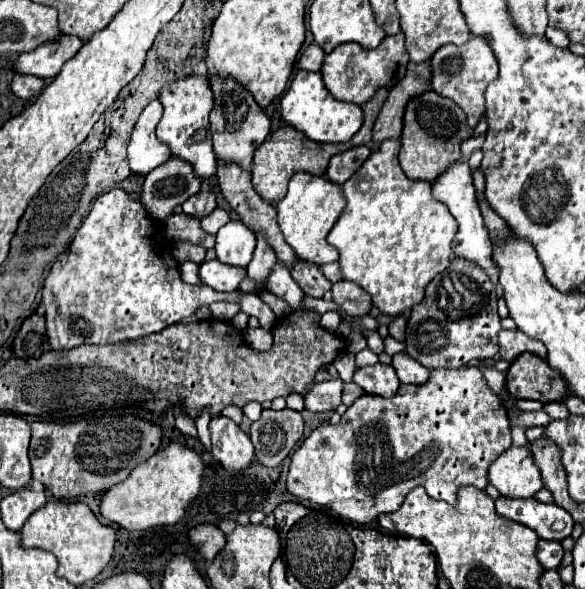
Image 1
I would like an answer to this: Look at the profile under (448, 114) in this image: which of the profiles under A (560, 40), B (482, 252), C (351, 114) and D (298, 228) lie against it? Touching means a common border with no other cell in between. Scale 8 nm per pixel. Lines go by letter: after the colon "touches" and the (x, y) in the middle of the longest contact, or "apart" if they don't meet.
A: apart
B: touches (446, 171)
C: apart
D: apart

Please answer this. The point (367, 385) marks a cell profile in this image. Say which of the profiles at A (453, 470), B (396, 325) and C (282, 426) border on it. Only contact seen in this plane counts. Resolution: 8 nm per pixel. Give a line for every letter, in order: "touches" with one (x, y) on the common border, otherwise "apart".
A: touches (384, 397)
B: apart
C: apart

